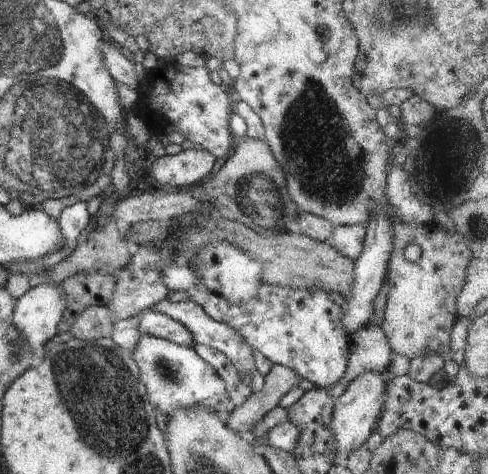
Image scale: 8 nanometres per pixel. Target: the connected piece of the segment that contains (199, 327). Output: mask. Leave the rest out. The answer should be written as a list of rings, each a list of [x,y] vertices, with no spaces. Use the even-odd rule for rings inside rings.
[[[162,299],[155,308],[158,312],[169,316],[180,322],[184,328],[190,334],[192,334],[194,344],[202,344],[202,346],[210,346],[214,350],[218,350],[220,354],[224,354],[230,364],[236,368],[239,377],[243,379],[245,376],[251,376],[255,371],[254,358],[252,357],[252,347],[240,336],[237,331],[230,328],[223,322],[214,320],[211,316],[208,316],[207,312],[204,312],[203,308],[200,308],[194,301],[185,302],[172,302],[170,299]]]

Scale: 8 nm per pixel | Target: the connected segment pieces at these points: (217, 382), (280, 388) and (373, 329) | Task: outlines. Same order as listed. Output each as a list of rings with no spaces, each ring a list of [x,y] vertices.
[[[142,334],[133,351],[134,362],[139,368],[142,384],[146,387],[152,406],[160,408],[168,418],[178,410],[204,406],[214,410],[227,392],[224,381],[210,363],[204,361],[193,346],[182,346],[156,336]]]
[[[272,364],[270,371],[265,376],[264,388],[235,408],[228,419],[228,426],[236,430],[240,436],[251,439],[254,437],[254,428],[259,428],[264,415],[280,404],[280,399],[289,390],[301,382],[291,368],[280,364]]]
[[[364,325],[350,334],[351,352],[344,376],[327,388],[328,394],[335,400],[342,396],[347,384],[364,372],[385,374],[394,356],[388,339],[381,326]]]

